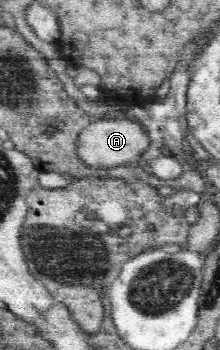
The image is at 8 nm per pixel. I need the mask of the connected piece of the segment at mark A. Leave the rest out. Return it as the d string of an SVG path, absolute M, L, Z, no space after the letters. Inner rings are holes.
M129 117L121 120L92 121L78 137L78 155L85 164L95 168L111 168L133 162L150 146L151 136L147 134L146 128L141 128L137 122L131 122Z

